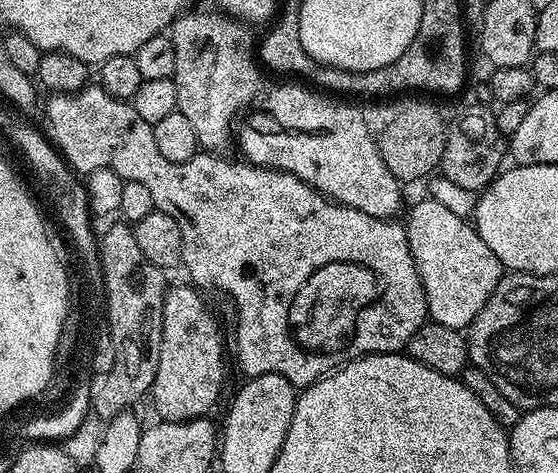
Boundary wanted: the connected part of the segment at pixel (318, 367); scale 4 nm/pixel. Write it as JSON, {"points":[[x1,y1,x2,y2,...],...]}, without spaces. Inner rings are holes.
{"points":[[87,85,82,91,71,95,51,94,49,98,46,103,46,123,50,126,48,135,67,164,78,161,77,165,82,165,82,173,111,167,123,181,140,181,140,185,146,186,152,192,155,208,168,213,168,217,176,217,176,225,180,225,182,238,182,263,190,270,189,282,199,289,211,287,212,290,227,295,234,306,234,355,238,358,238,367,243,371,243,376,276,373,289,381,294,388,305,389,330,372,337,371,351,359,361,359,364,355,388,355,409,348,414,334,427,323,424,285,412,261,406,228,401,222,394,219,377,219,368,213,343,207,342,204,327,199,322,192,315,191,304,180,289,175,287,171,256,167,245,161,233,163,230,159,222,159,226,157,218,153,199,153,183,163,168,161,168,157,163,157,160,148,156,146,152,124,144,121,140,113,136,113,133,102,112,97,112,93,105,91,101,85]]}

